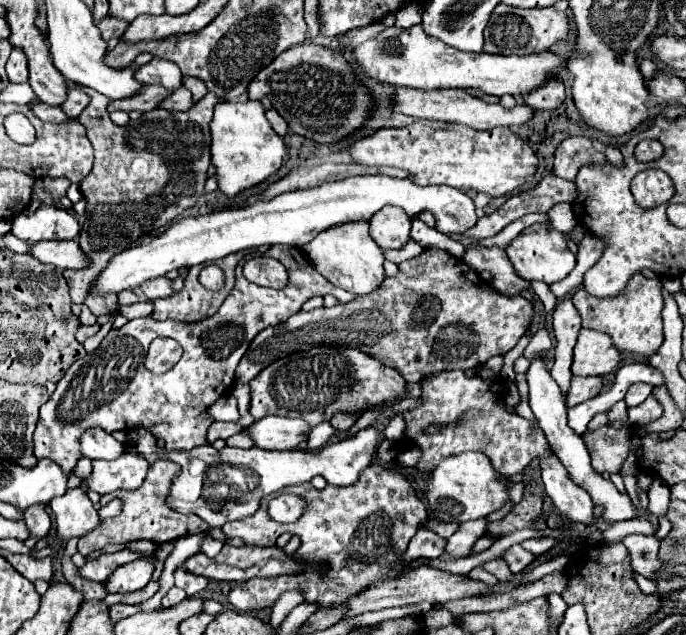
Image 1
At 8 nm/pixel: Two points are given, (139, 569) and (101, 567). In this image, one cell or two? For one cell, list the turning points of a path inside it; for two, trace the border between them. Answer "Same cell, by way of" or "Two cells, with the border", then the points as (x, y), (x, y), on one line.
Two cells, with the border (103, 583), (122, 564), (133, 562), (137, 559), (150, 559), (153, 561)

